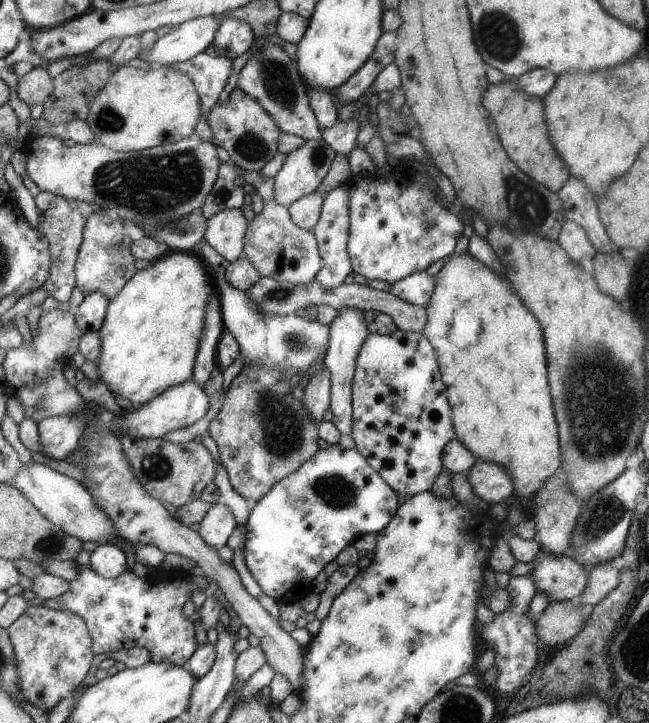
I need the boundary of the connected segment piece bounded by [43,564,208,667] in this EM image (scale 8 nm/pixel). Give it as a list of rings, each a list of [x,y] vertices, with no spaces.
[[[77,564],[78,574],[66,582],[66,590],[60,596],[45,599],[43,607],[47,609],[64,609],[79,616],[86,625],[90,639],[90,650],[93,655],[105,652],[120,652],[132,647],[143,647],[149,651],[150,660],[155,663],[174,665],[187,663],[196,650],[192,620],[181,615],[181,606],[190,599],[194,590],[206,591],[208,580],[197,570],[177,571],[167,576],[165,580],[147,582],[146,578],[137,578],[133,572],[126,571],[116,578],[105,579],[98,576],[89,566]]]

